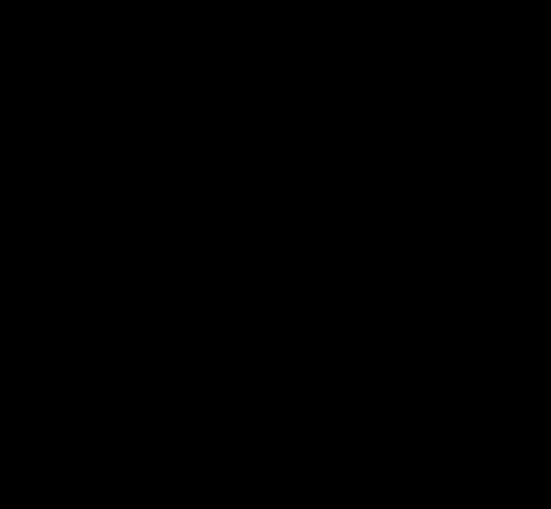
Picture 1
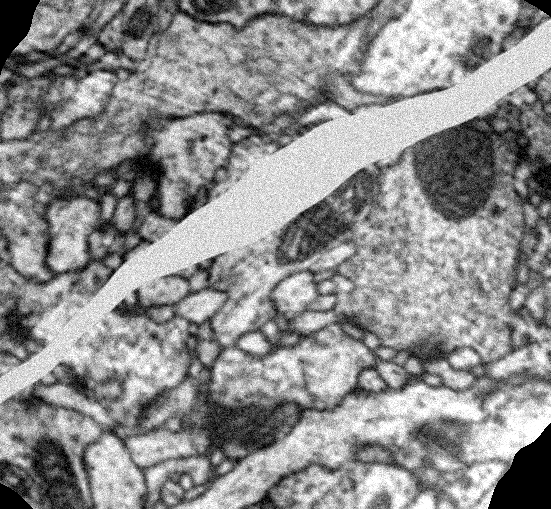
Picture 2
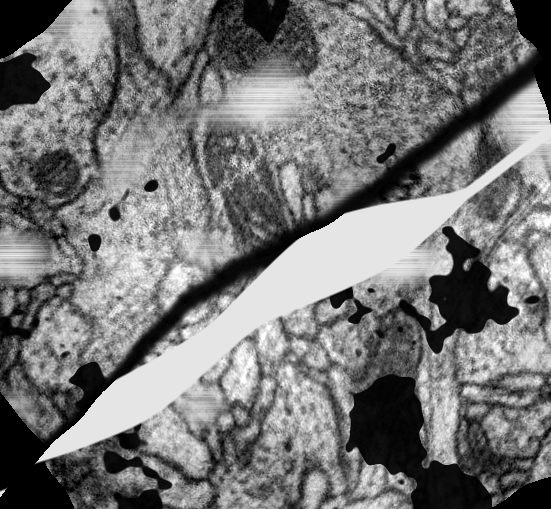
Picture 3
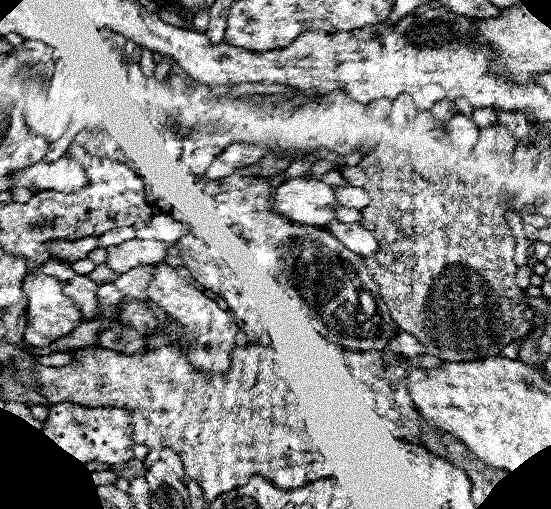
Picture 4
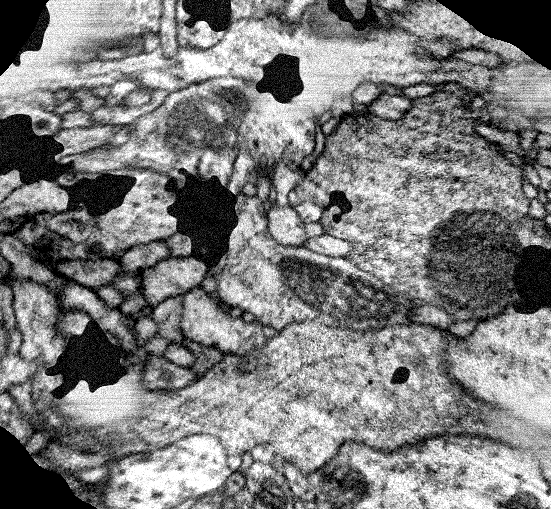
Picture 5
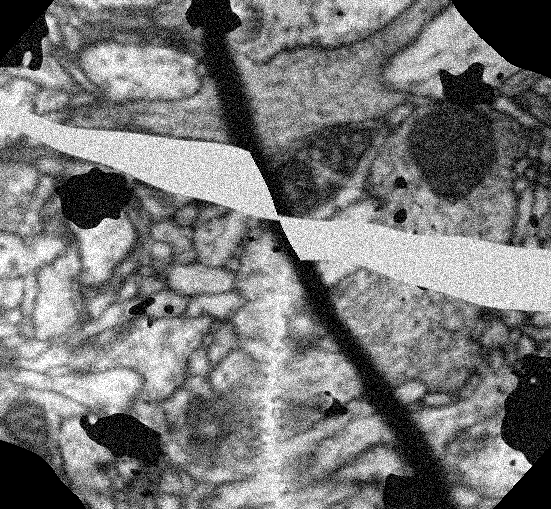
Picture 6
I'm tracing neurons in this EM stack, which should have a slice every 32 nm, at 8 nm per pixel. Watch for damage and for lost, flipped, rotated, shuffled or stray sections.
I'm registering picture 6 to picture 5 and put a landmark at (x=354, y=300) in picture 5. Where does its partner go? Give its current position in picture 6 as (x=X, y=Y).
(x=333, y=153)

